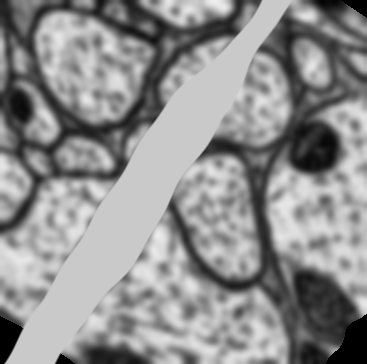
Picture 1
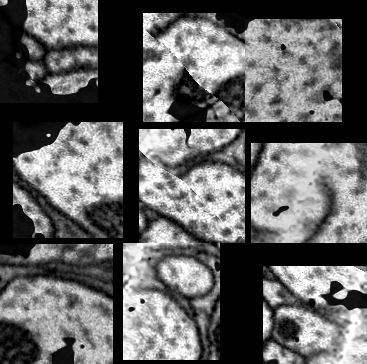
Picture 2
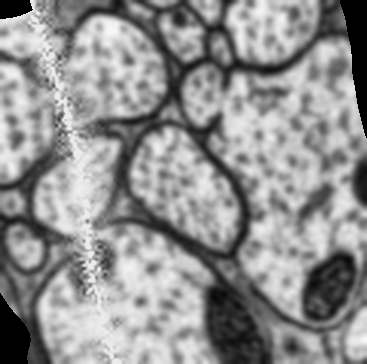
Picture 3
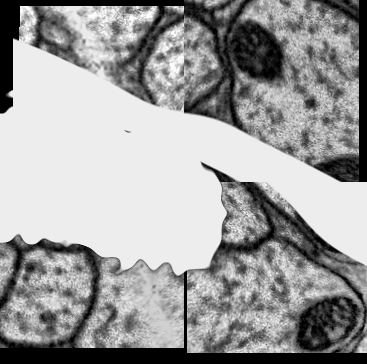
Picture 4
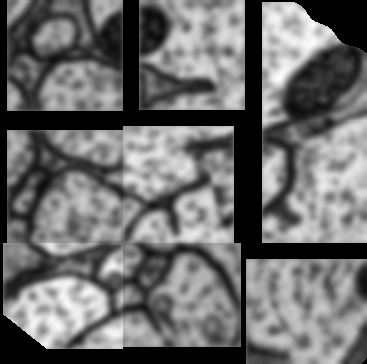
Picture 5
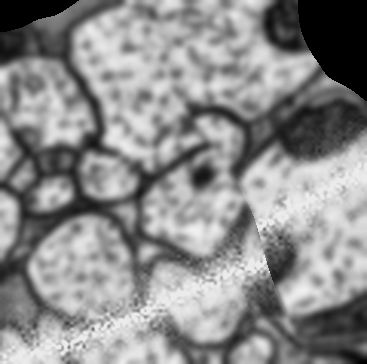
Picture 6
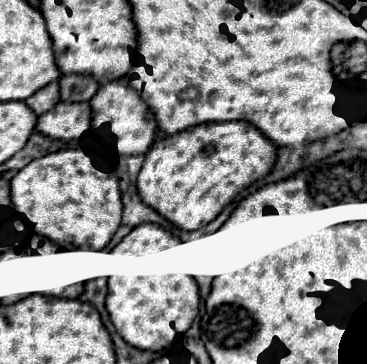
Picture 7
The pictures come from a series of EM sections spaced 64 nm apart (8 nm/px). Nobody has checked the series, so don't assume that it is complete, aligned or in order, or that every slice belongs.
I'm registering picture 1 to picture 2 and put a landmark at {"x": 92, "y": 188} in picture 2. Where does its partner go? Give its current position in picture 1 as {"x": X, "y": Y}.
{"x": 309, "y": 250}

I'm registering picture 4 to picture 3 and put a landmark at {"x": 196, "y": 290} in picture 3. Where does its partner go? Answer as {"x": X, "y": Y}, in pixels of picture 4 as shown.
{"x": 312, "y": 158}

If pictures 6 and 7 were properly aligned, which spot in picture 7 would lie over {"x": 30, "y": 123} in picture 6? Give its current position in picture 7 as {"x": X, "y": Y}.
{"x": 65, "y": 44}

